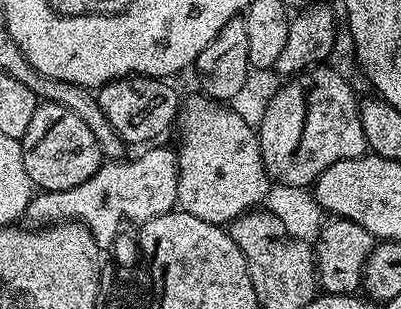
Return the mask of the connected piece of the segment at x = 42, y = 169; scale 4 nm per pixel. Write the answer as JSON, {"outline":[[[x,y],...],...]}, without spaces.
{"outline":[[[54,101],[38,104],[27,126],[27,135],[21,137],[20,143],[27,175],[38,190],[46,193],[79,187],[103,163],[101,148],[95,143],[95,135],[91,135],[91,127],[75,111],[67,111],[67,107]]]}

